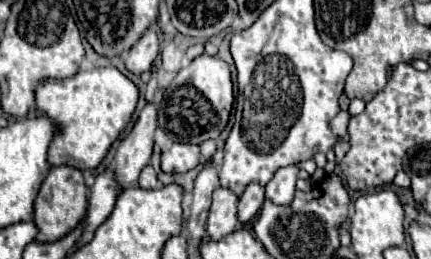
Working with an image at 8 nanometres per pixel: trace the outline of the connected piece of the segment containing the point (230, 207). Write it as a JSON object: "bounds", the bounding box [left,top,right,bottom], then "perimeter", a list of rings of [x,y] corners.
{"bounds":[207,187,237,239],"perimeter":[[[217,187],[213,191],[213,205],[209,211],[207,233],[213,239],[223,239],[237,225],[237,195],[227,187]]]}

